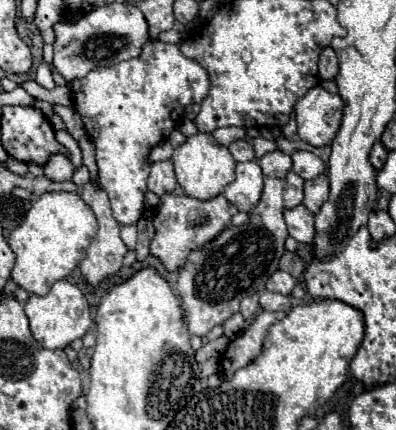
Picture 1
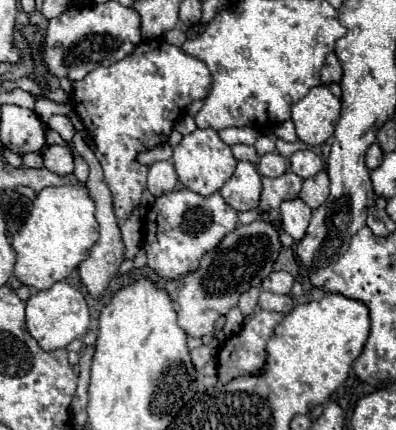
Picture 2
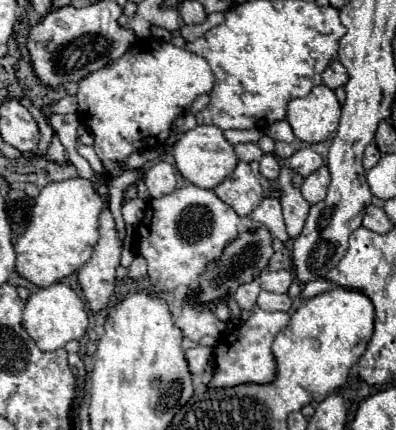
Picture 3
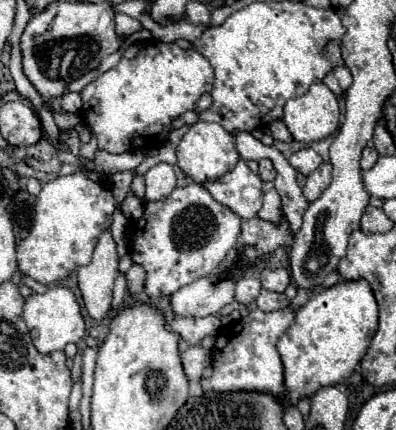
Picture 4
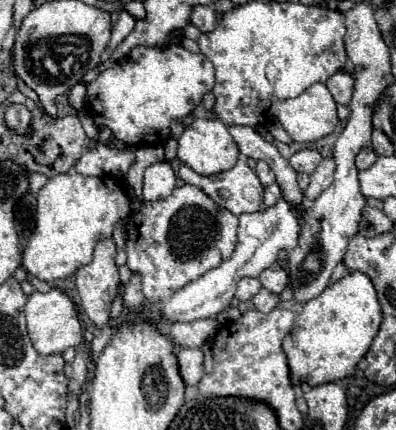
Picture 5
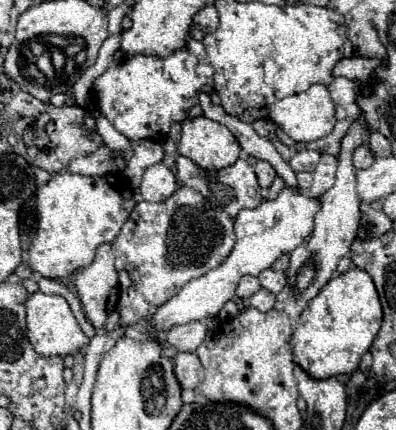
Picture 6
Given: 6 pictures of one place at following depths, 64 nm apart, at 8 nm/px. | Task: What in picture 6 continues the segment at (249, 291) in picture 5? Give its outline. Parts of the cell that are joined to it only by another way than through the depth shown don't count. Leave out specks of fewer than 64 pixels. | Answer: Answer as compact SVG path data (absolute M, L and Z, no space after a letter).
M242 276L242 280L240 280L240 284L238 284L238 290L236 290L236 296L240 298L240 300L248 300L254 292L258 292L260 290L260 282L258 282L258 278L254 278L254 276Z

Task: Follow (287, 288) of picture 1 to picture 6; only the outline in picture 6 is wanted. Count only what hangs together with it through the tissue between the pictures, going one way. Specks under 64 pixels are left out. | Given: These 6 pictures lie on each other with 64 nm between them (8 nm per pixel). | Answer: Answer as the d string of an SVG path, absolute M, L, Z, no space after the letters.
M264 270L260 276L258 276L258 280L260 280L260 284L262 284L262 288L266 288L266 290L270 290L272 294L278 294L282 288L284 288L284 284L286 284L286 276L282 274L282 272L276 272L276 270Z

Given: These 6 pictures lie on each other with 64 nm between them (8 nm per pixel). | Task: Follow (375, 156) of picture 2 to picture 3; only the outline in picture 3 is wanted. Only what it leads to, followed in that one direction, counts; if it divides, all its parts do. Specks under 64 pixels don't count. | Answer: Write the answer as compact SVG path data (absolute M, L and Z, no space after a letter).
M370 144L368 148L366 148L366 152L364 152L364 168L366 170L370 170L370 168L374 168L376 164L378 164L378 160L380 160L380 150L376 148L376 144Z

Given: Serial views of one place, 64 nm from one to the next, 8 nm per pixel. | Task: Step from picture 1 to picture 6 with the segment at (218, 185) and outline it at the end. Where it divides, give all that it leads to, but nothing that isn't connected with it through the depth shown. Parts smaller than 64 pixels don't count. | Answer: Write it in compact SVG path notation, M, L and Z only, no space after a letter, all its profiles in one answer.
M198 116L184 120L178 154L190 158L200 168L220 170L240 158L240 146L224 124Z

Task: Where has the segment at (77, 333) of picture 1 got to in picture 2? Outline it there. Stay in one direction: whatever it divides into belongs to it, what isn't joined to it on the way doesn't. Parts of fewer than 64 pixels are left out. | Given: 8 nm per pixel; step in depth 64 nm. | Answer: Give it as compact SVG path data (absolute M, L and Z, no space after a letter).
M56 282L50 290L36 292L26 302L26 328L44 350L66 348L74 338L82 338L90 326L90 312L84 296L68 282Z

